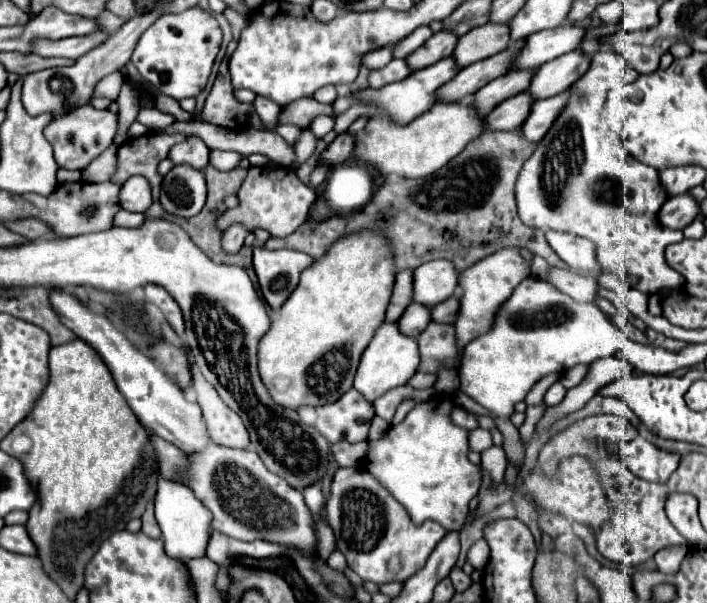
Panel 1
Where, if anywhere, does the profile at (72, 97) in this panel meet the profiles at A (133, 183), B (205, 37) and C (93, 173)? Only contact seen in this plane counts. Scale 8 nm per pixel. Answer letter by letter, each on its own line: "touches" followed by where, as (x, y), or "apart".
A: apart
B: touches (139, 37)
C: apart

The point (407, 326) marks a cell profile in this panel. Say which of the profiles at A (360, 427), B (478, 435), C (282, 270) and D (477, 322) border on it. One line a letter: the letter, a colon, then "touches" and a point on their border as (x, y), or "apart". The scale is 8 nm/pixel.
A: apart
B: apart
C: apart
D: apart

